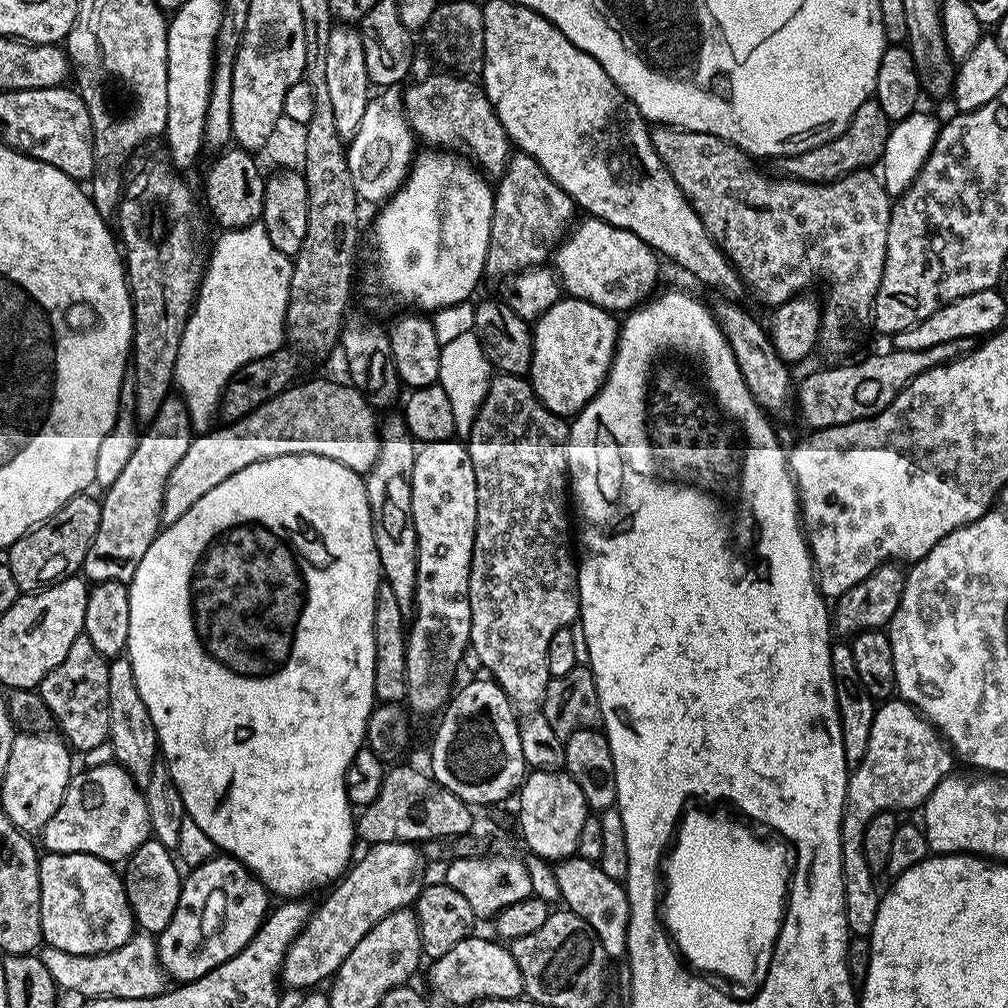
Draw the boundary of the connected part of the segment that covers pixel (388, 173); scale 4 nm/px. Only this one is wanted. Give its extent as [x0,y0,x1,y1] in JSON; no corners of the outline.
[346,86,416,205]

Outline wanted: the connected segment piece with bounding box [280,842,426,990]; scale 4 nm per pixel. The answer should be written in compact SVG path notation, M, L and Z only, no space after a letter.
M382 842L373 844L367 849L368 853L364 857L357 859L349 867L348 871L336 881L332 892L317 908L309 915L308 921L304 924L304 929L296 935L294 942L286 950L286 958L280 967L280 980L283 987L300 988L299 990L312 990L320 983L331 981L336 975L336 971L346 962L346 954L386 918L399 908L407 908L415 905L416 900L420 897L420 892L426 886L424 880L424 856L419 852L416 844L407 844L406 842Z

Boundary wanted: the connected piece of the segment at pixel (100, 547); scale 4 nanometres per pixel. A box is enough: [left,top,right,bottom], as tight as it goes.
[81,394,194,583]

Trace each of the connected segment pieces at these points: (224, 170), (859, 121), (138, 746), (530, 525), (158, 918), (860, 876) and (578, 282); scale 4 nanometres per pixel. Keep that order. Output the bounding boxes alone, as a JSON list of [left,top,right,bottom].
[[202,146,266,230],[779,98,893,184],[108,654,158,785],[466,374,580,714],[122,838,183,936],[840,698,954,937],[554,218,661,314]]

